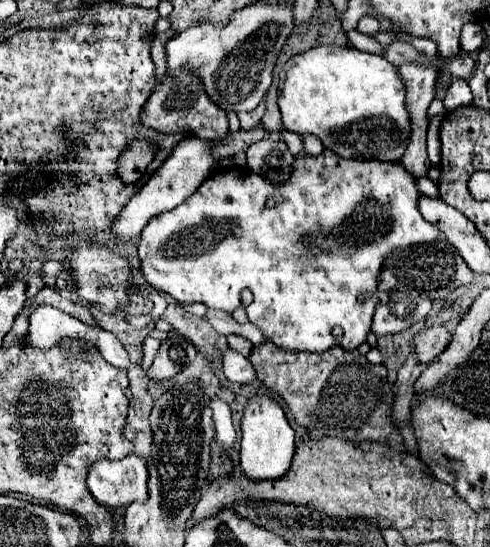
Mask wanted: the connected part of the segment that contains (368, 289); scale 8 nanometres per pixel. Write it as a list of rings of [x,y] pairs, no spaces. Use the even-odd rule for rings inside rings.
[[[323,151],[323,155],[319,157],[311,157],[311,155],[297,155],[295,161],[295,171],[291,173],[291,179],[281,183],[281,185],[271,185],[267,183],[267,179],[263,179],[261,175],[255,173],[245,173],[241,169],[223,169],[215,175],[211,175],[209,179],[205,179],[201,183],[201,187],[179,207],[159,213],[155,217],[149,219],[149,223],[145,225],[145,229],[141,231],[141,239],[139,239],[139,261],[141,261],[141,273],[145,277],[145,281],[163,293],[169,293],[173,299],[177,299],[179,303],[203,303],[207,309],[221,309],[225,313],[233,313],[237,307],[241,307],[241,291],[249,289],[253,293],[253,301],[245,307],[249,321],[259,327],[263,331],[263,335],[273,341],[277,347],[285,349],[285,351],[311,351],[311,353],[321,353],[327,351],[335,345],[343,347],[343,349],[357,349],[361,343],[367,341],[367,333],[371,331],[371,319],[373,319],[373,311],[375,311],[375,297],[369,297],[365,303],[357,301],[359,293],[375,293],[377,287],[377,277],[379,277],[379,269],[383,267],[383,259],[387,259],[389,251],[395,247],[407,247],[411,243],[431,243],[435,239],[441,239],[441,231],[437,227],[431,227],[431,223],[427,223],[421,215],[419,209],[415,207],[419,199],[419,191],[415,185],[413,175],[407,175],[403,165],[397,163],[383,163],[383,161],[355,161],[355,159],[343,159],[337,155],[331,155],[331,151]],[[267,197],[275,197],[275,207],[265,207]],[[351,219],[351,239],[343,241],[343,233],[341,227]]]

